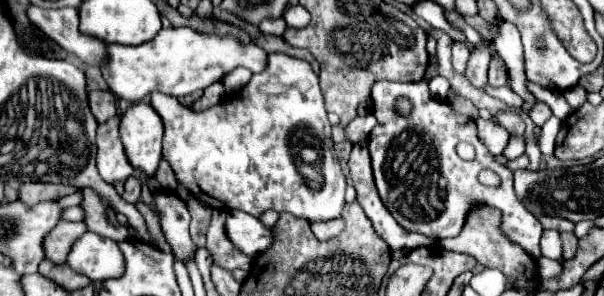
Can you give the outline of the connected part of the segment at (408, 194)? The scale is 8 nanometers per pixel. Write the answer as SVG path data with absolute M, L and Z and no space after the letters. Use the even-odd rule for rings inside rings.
M380 81L372 85L372 115L376 117L376 127L368 135L368 149L372 157L372 171L378 193L392 213L392 217L406 229L422 233L430 239L456 237L464 225L464 217L472 203L486 203L502 211L502 231L528 251L534 259L540 257L538 239L542 235L542 225L530 211L516 199L512 171L506 165L498 165L494 155L480 143L476 135L476 123L470 117L462 117L452 111L444 101L430 95L428 83L394 83ZM396 97L408 97L412 101L410 117L400 117L394 111ZM466 141L474 147L476 157L464 161L456 153L456 145ZM482 169L492 169L500 177L498 187L486 187L478 181Z

